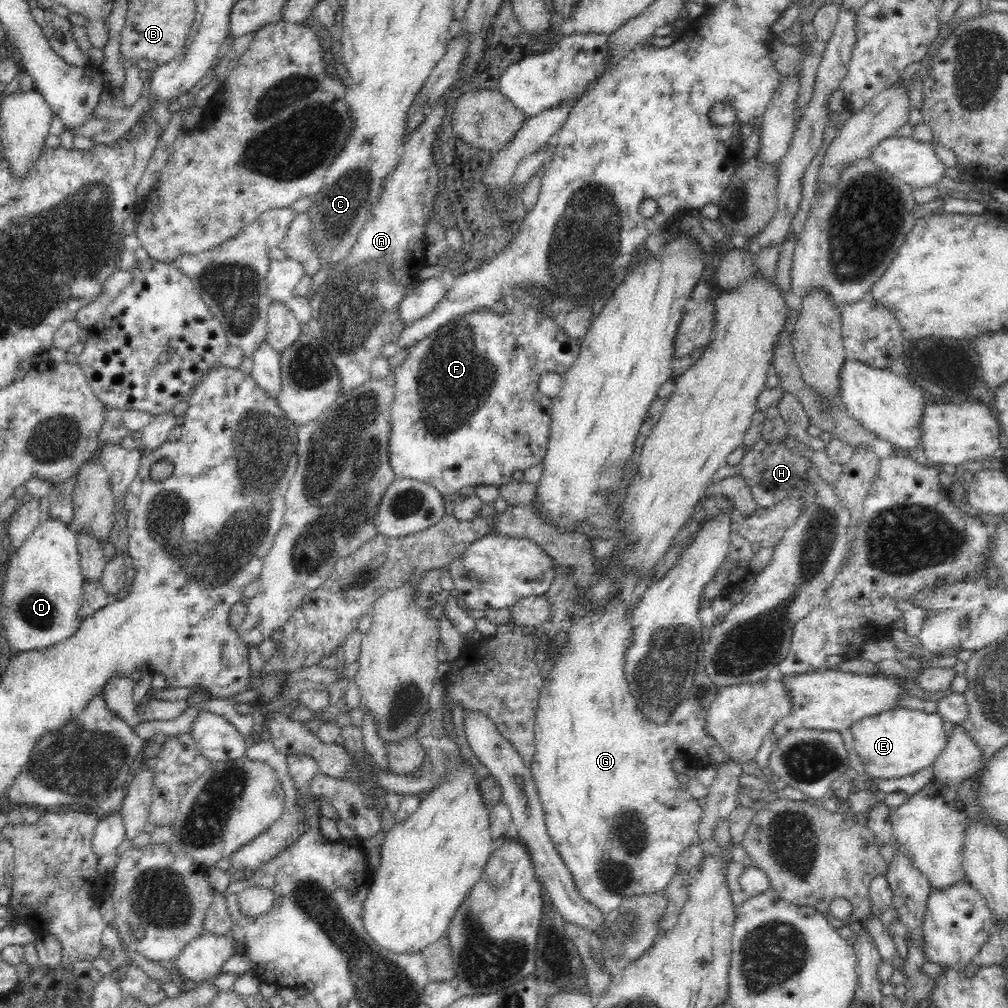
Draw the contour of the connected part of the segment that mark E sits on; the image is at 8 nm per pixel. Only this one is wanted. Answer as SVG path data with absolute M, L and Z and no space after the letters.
M901 707L861 718L852 724L851 731L854 751L864 766L864 773L882 780L902 778L934 764L948 742L938 714Z

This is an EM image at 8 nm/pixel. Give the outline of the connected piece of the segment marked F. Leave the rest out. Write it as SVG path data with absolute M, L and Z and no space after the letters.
M493 309L476 310L464 316L452 319L431 332L422 340L415 342L408 350L408 358L399 368L396 368L396 384L394 384L394 402L391 406L392 428L389 434L389 443L387 448L388 462L392 469L394 479L416 480L425 483L436 489L443 498L448 498L453 494L458 494L459 490L465 486L494 485L500 486L511 482L511 472L514 470L526 470L531 466L540 464L544 458L547 445L549 424L552 414L552 399L542 396L538 392L538 377L547 370L556 370L556 372L566 372L572 364L575 363L579 353L580 339L574 340L562 332L559 327L560 317L546 317L534 309L518 309L516 311L507 311L503 315L497 315Z

